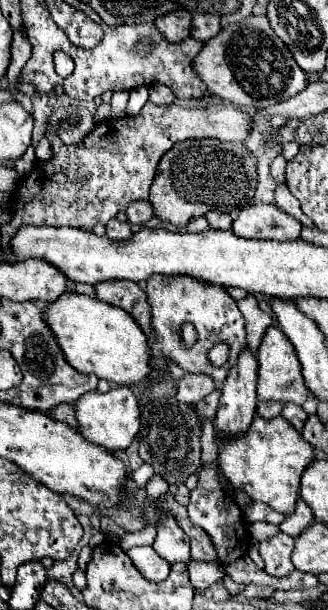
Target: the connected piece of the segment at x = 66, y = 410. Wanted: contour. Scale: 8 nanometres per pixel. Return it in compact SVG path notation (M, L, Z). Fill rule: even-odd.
M57 404L55 408L49 410L49 416L55 420L63 420L69 426L75 426L75 416L73 416L73 406L71 404Z

